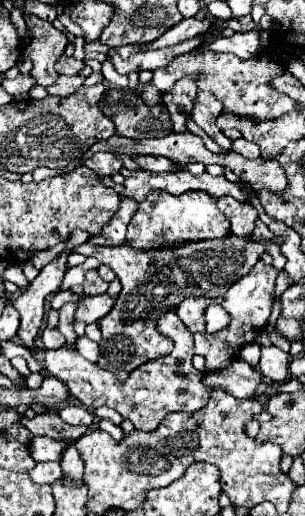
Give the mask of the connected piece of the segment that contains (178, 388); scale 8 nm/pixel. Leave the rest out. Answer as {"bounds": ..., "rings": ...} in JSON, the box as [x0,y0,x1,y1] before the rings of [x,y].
{"bounds":[44,312,210,432],"rings":[[[166,312],[158,320],[158,330],[174,340],[174,350],[166,358],[158,358],[130,372],[130,378],[124,381],[117,381],[112,372],[98,368],[97,364],[84,360],[80,354],[76,354],[76,350],[70,348],[46,350],[44,366],[52,376],[64,382],[70,394],[78,398],[86,408],[98,408],[98,406],[114,408],[116,412],[122,414],[122,418],[130,420],[138,430],[152,432],[158,428],[158,424],[164,420],[166,414],[196,412],[210,398],[210,388],[202,382],[202,372],[198,372],[192,366],[192,356],[194,356],[192,334],[190,330],[186,330],[184,322],[174,312]]]}

